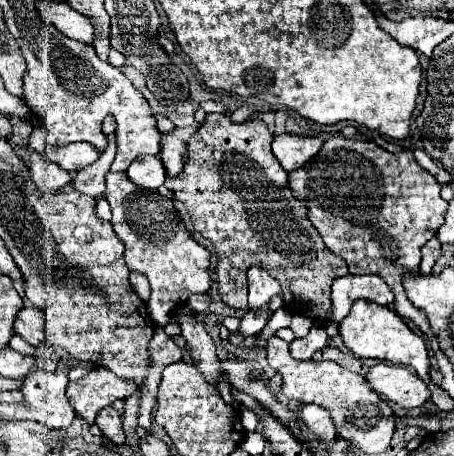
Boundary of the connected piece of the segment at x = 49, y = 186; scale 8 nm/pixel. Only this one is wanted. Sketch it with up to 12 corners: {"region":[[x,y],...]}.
{"region":[[42,152],[30,156],[30,178],[46,194],[72,180]]}

